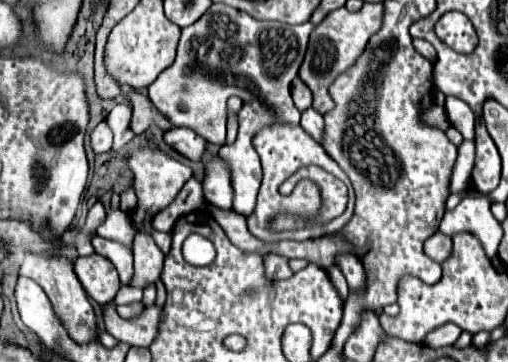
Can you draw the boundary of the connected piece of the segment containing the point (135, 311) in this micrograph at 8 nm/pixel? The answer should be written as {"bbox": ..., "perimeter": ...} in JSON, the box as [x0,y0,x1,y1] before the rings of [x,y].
{"bbox":[118,303,144,319],"perimeter":[[[132,303],[132,305],[122,305],[122,307],[118,307],[118,315],[120,315],[122,319],[134,319],[134,317],[138,317],[142,311],[144,311],[144,305],[142,305],[142,303]]]}

